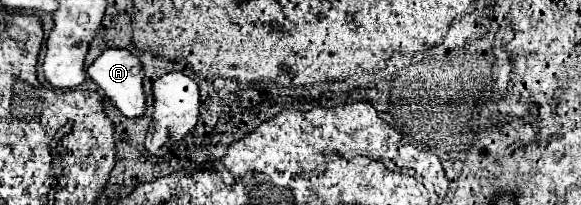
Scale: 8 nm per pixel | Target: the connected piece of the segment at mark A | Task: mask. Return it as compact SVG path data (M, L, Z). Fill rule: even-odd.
M105 49L89 67L87 75L103 89L105 97L111 101L115 109L119 109L125 117L139 117L145 111L145 95L143 95L143 69L141 63L127 49Z

